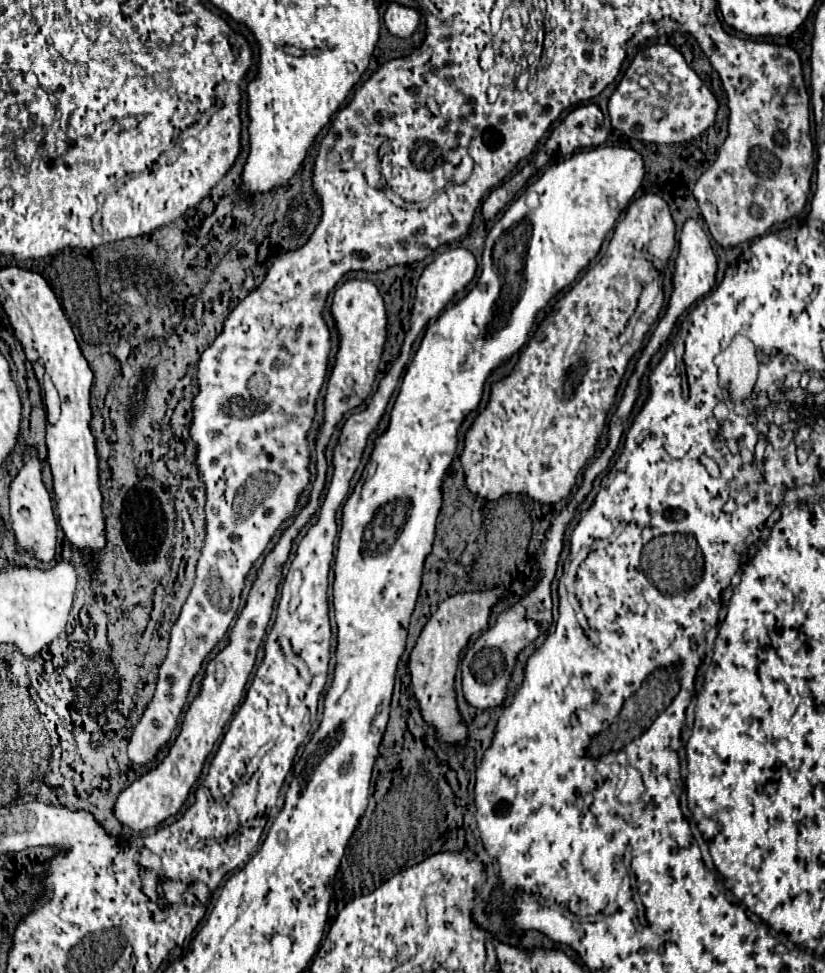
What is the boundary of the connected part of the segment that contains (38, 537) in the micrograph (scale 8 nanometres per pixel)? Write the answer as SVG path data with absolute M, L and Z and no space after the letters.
M33 448L25 450L25 466L19 470L17 478L11 482L9 490L11 500L11 528L15 544L33 556L41 564L49 564L55 558L55 546L57 546L57 520L53 514L51 498L45 490L45 484L41 480L41 464L37 460L37 452Z

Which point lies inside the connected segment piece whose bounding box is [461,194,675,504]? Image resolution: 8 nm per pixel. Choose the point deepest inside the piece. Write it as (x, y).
(542, 424)

